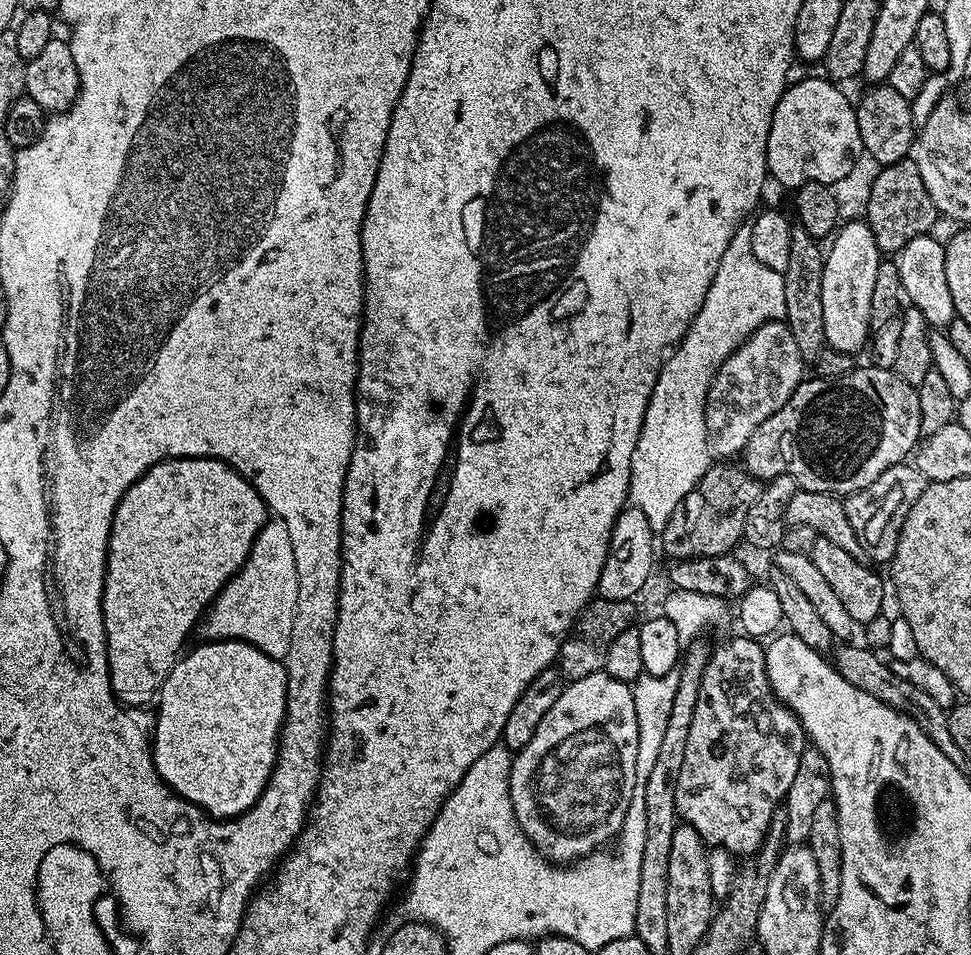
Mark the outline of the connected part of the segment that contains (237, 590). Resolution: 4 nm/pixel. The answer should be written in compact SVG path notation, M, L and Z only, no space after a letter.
M273 517L264 524L254 546L247 556L246 562L228 580L227 586L219 592L204 614L200 631L209 640L242 640L262 650L268 657L282 660L289 652L290 636L293 634L294 618L298 602L298 570L294 561L294 546L291 545L290 534L280 519Z

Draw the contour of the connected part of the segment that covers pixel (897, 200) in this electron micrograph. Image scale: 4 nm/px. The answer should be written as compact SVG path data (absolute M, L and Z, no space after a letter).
M912 158L883 165L881 173L874 180L873 189L870 190L870 194L866 198L866 204L868 204L866 222L874 234L874 242L884 254L900 253L902 246L906 246L906 242L910 242L910 238L929 235L933 231L932 227L935 226L936 220L938 221L938 213L926 190L926 182L922 182L922 174L918 174L918 166L915 159Z

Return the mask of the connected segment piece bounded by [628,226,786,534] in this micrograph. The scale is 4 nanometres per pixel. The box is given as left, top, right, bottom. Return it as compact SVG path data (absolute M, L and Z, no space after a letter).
M750 227L740 228L734 238L730 238L730 246L726 246L722 262L718 262L714 282L710 282L710 290L706 290L706 298L692 319L692 325L672 349L658 374L658 382L646 406L642 430L634 446L628 498L631 507L642 510L653 533L663 532L678 502L694 490L710 467L704 407L716 371L762 325L783 321L785 314L784 273L770 270L770 266L762 266L762 262L754 258Z

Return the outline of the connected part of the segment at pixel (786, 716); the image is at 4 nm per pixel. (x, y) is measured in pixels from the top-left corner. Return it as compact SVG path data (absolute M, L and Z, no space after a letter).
M737 635L733 640L726 641L717 652L715 649L709 655L706 674L702 674L702 686L698 690L698 702L694 706L694 719L690 722L690 735L686 737L686 759L682 762L682 770L678 774L676 783L676 814L683 823L694 826L694 830L698 830L705 844L713 848L725 848L737 858L747 858L760 849L764 836L772 824L773 816L777 815L778 809L783 805L784 798L790 790L790 785L794 783L794 773L798 770L798 762L804 753L806 737L800 719L772 693L764 657L765 645L751 636Z

